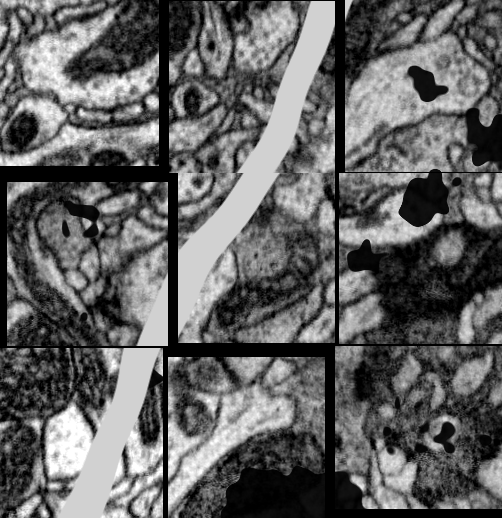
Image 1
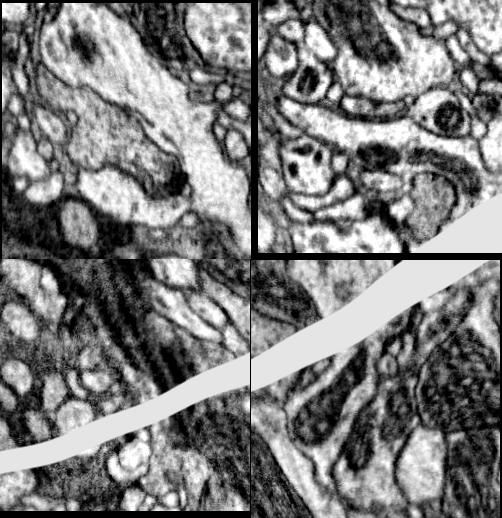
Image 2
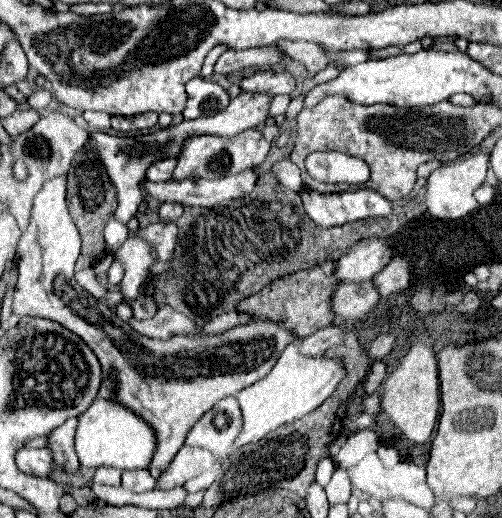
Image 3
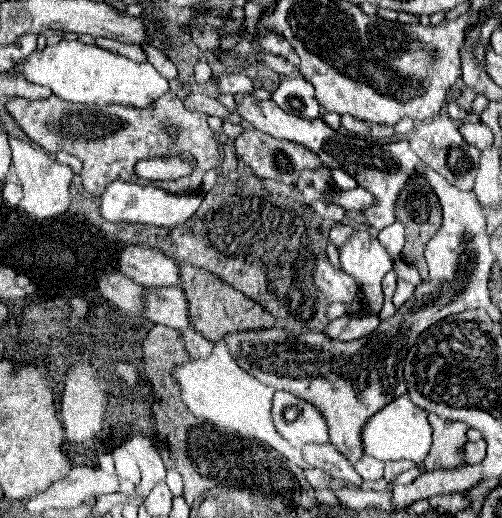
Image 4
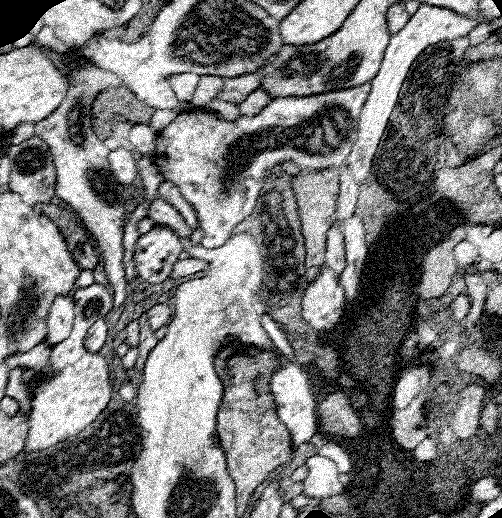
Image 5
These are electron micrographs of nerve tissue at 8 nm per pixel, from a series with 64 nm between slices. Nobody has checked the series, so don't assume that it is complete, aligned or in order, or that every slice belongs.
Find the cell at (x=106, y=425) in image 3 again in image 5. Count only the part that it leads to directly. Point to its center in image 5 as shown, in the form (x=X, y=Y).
(x=318, y=16)

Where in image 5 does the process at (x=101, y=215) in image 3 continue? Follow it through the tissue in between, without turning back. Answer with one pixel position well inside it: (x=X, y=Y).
(x=121, y=102)

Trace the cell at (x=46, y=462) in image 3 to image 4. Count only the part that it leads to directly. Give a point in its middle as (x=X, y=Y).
(x=476, y=451)

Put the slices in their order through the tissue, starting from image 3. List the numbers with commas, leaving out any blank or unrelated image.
3, 4, 1, 2, 5

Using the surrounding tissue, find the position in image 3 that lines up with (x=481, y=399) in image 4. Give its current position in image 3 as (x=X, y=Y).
(x=18, y=408)

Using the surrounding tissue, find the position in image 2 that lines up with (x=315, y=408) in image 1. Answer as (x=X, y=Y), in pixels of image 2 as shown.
(x=185, y=364)

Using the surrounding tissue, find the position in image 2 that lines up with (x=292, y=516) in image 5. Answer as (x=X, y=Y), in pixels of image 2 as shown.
(x=13, y=117)

